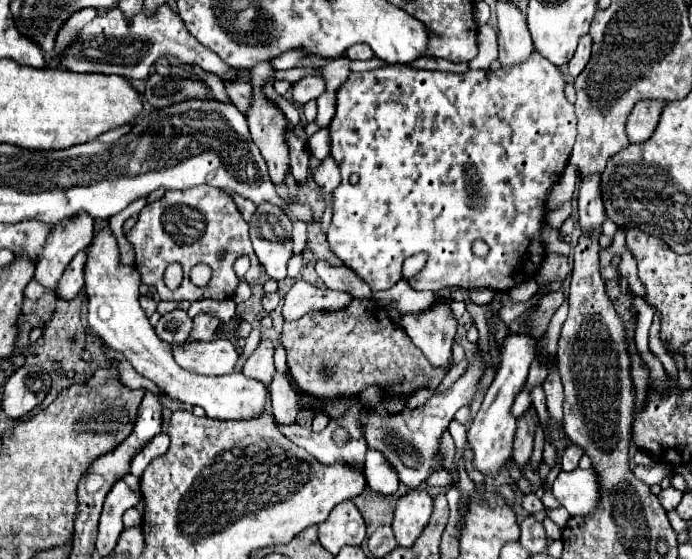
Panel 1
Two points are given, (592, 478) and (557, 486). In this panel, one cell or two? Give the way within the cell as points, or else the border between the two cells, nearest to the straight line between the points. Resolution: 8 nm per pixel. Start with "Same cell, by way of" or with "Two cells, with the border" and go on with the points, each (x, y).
Same cell, by way of (575, 482)

